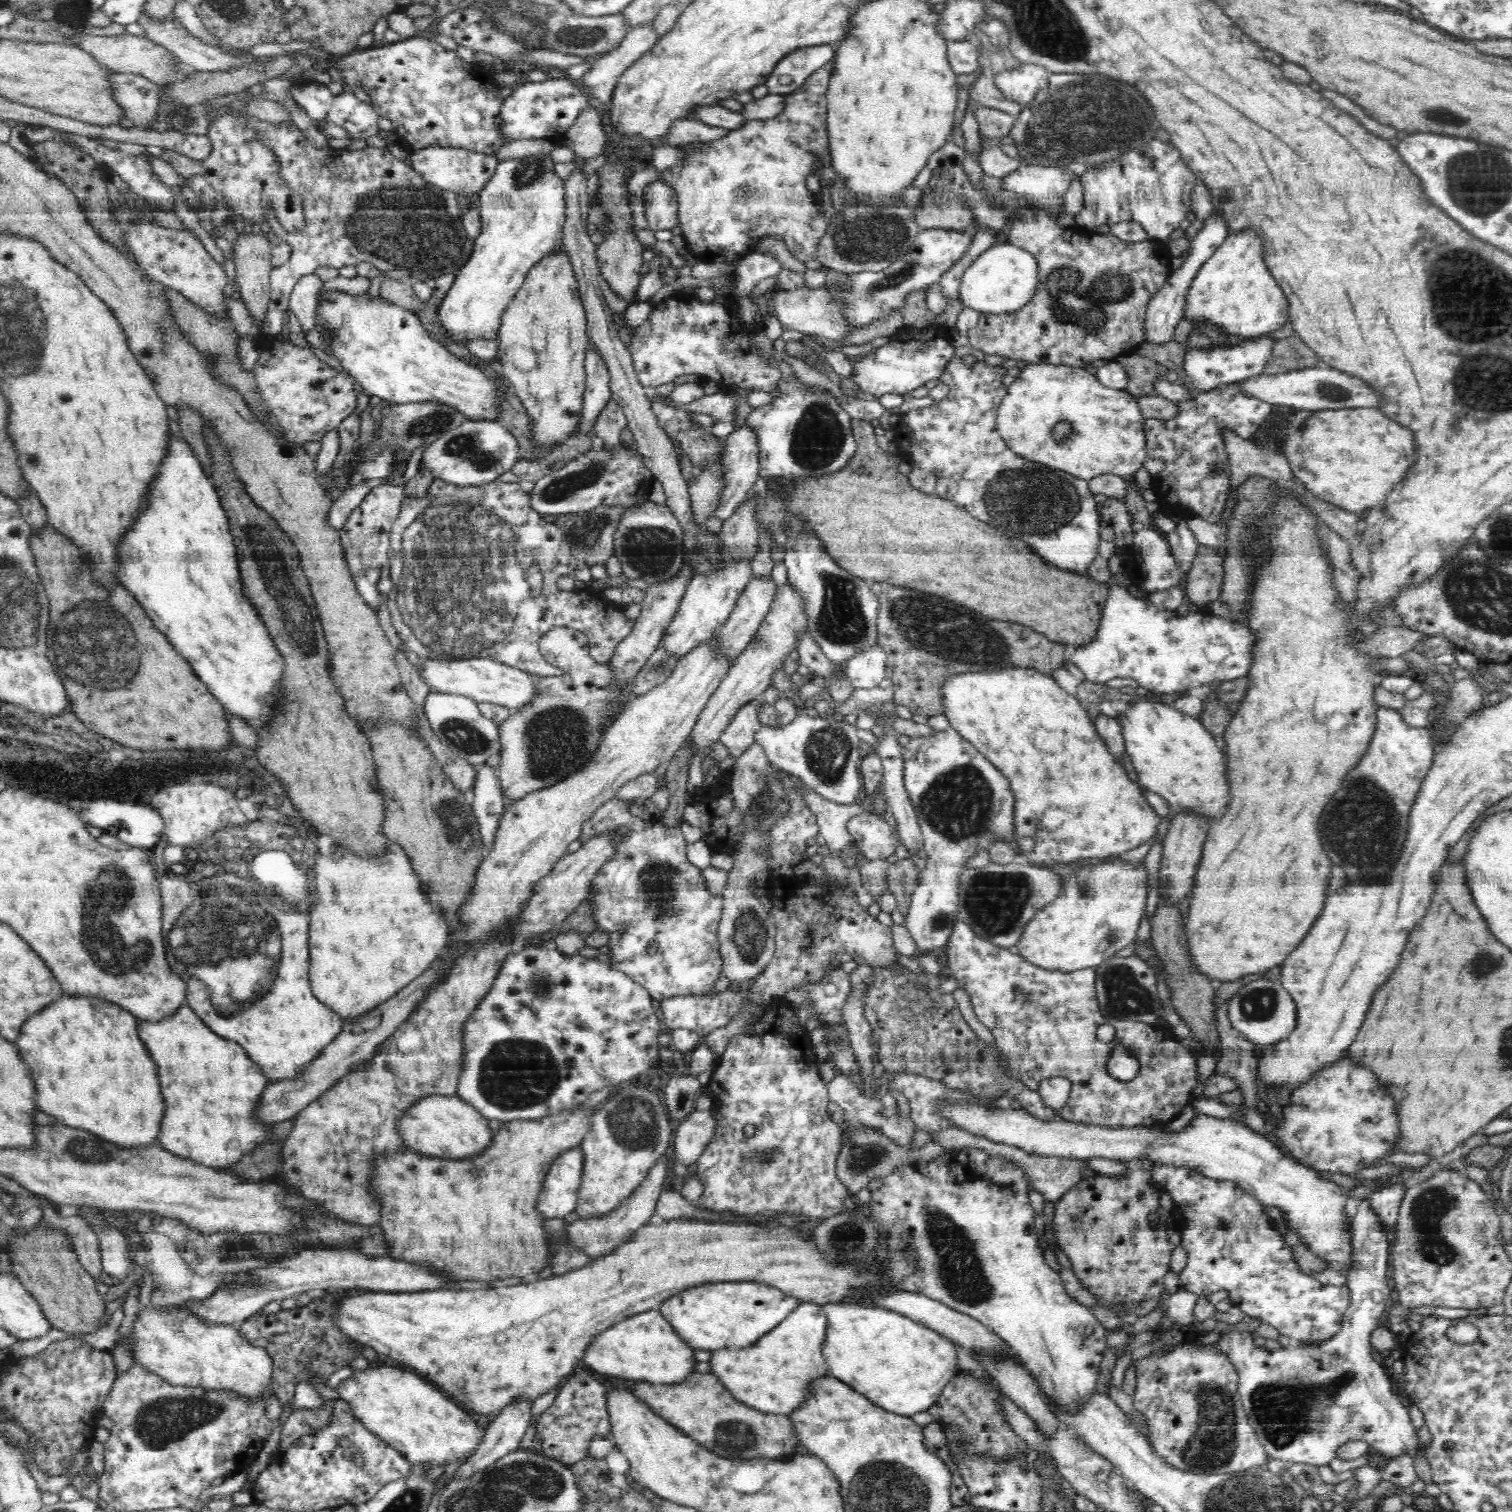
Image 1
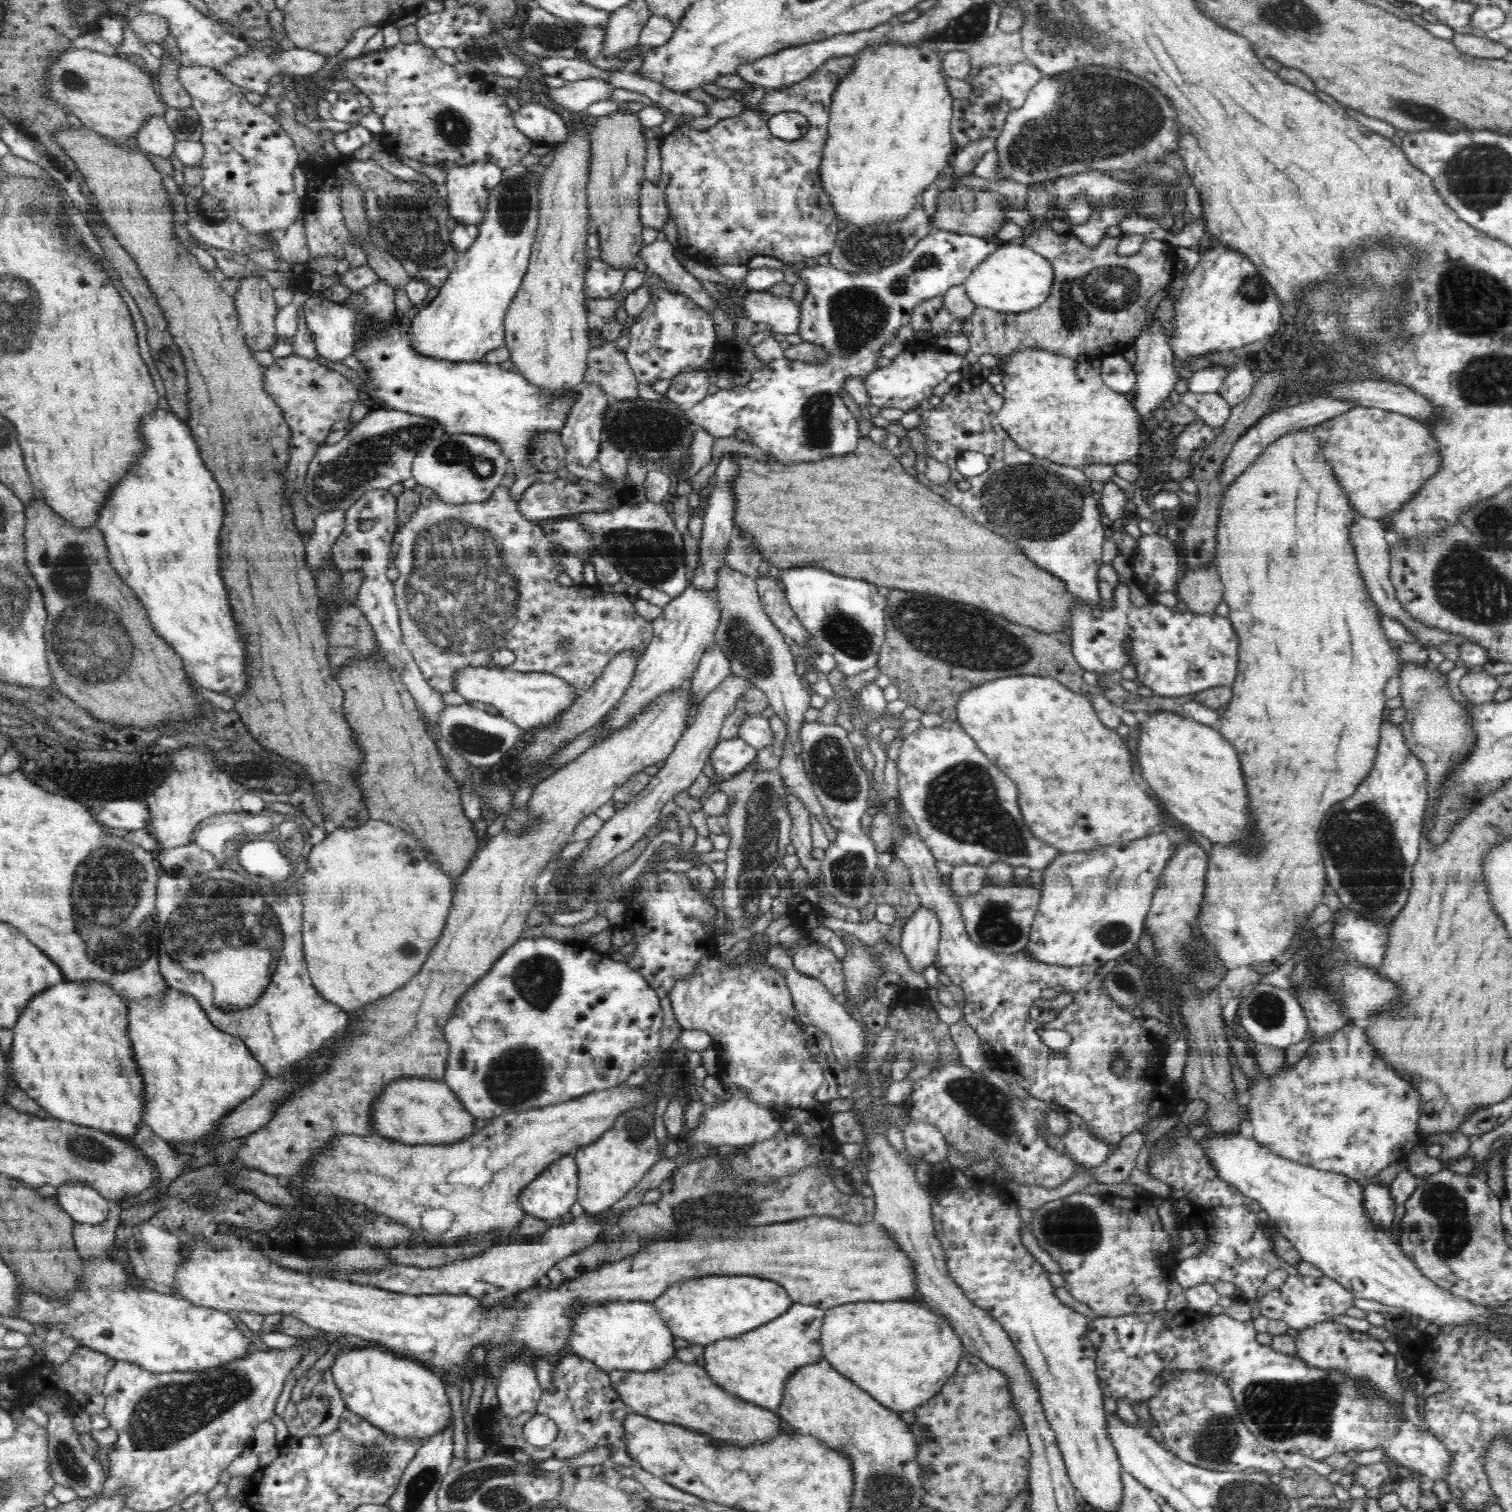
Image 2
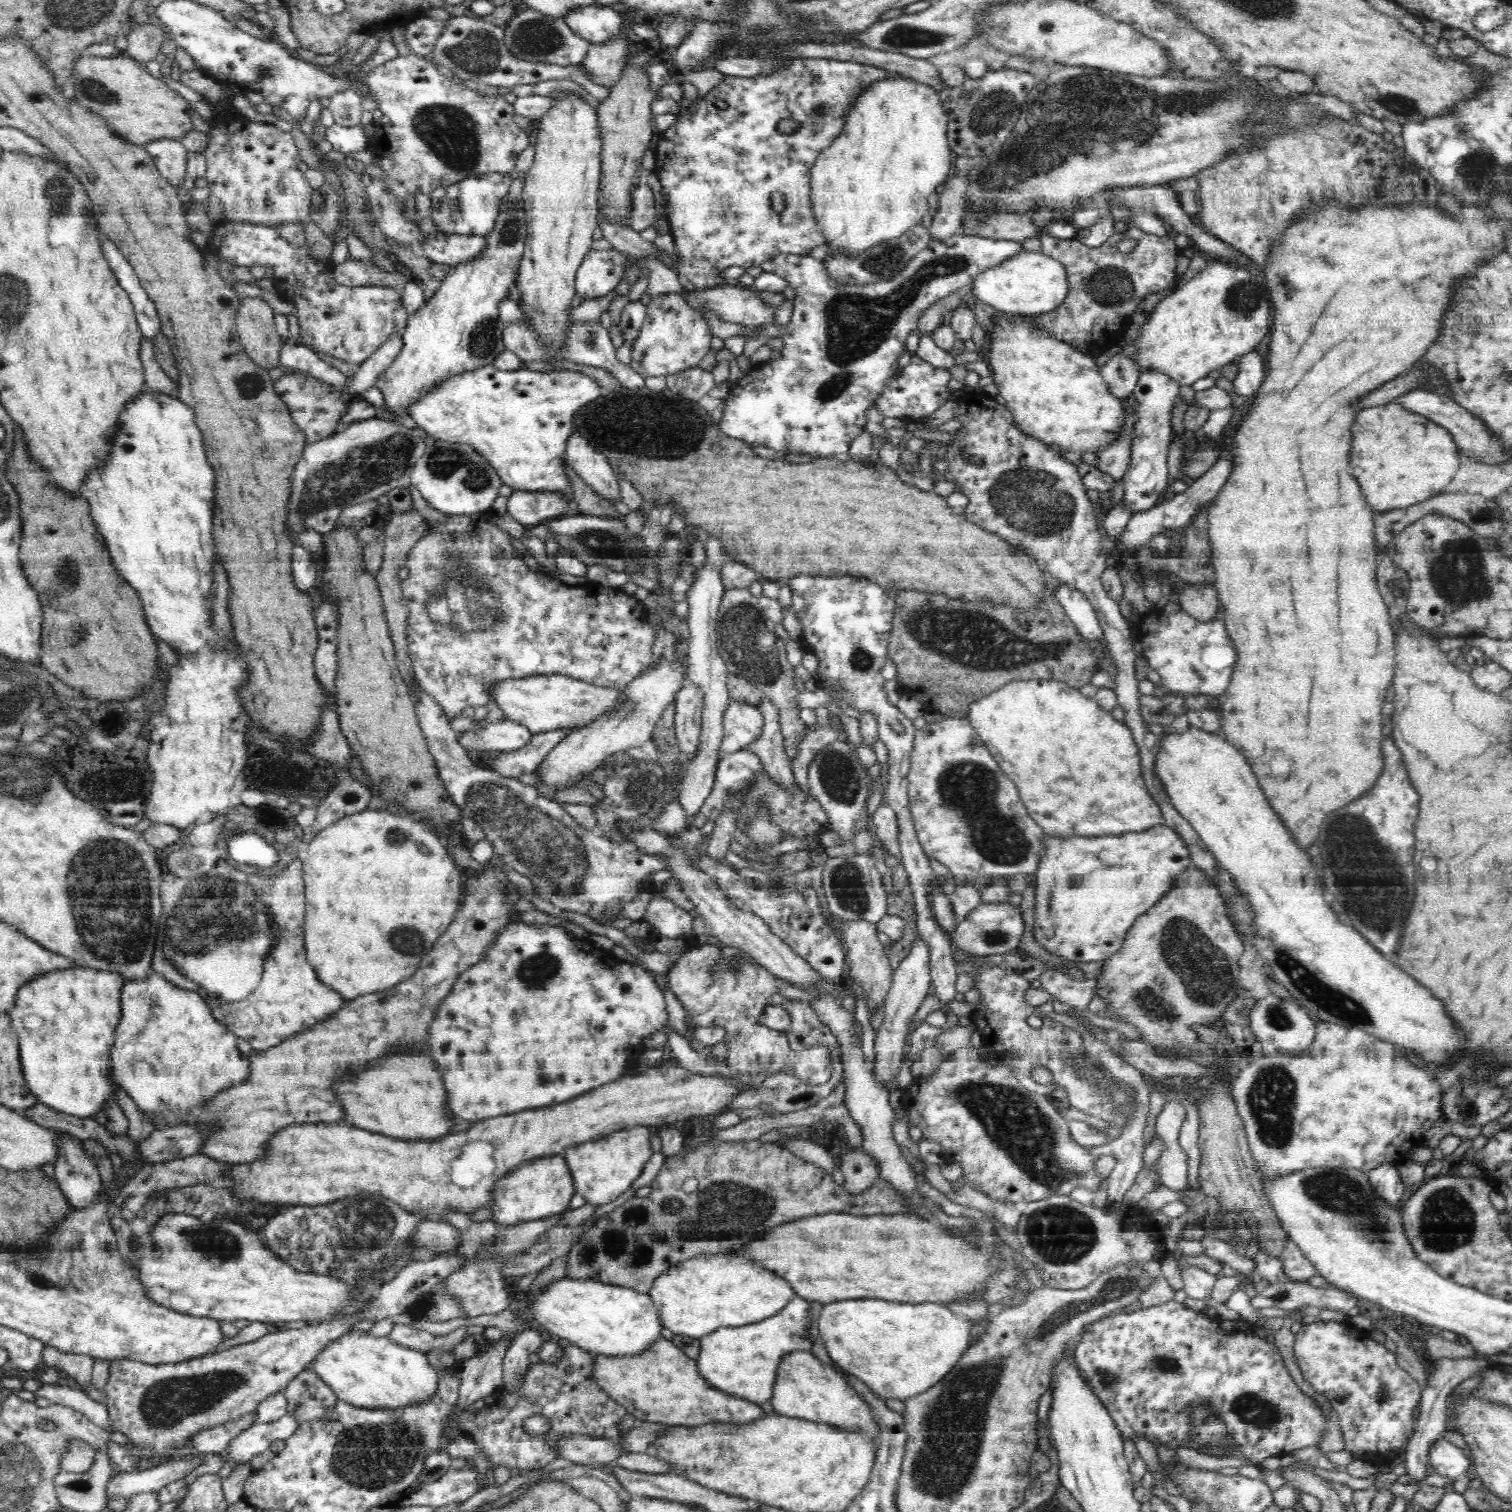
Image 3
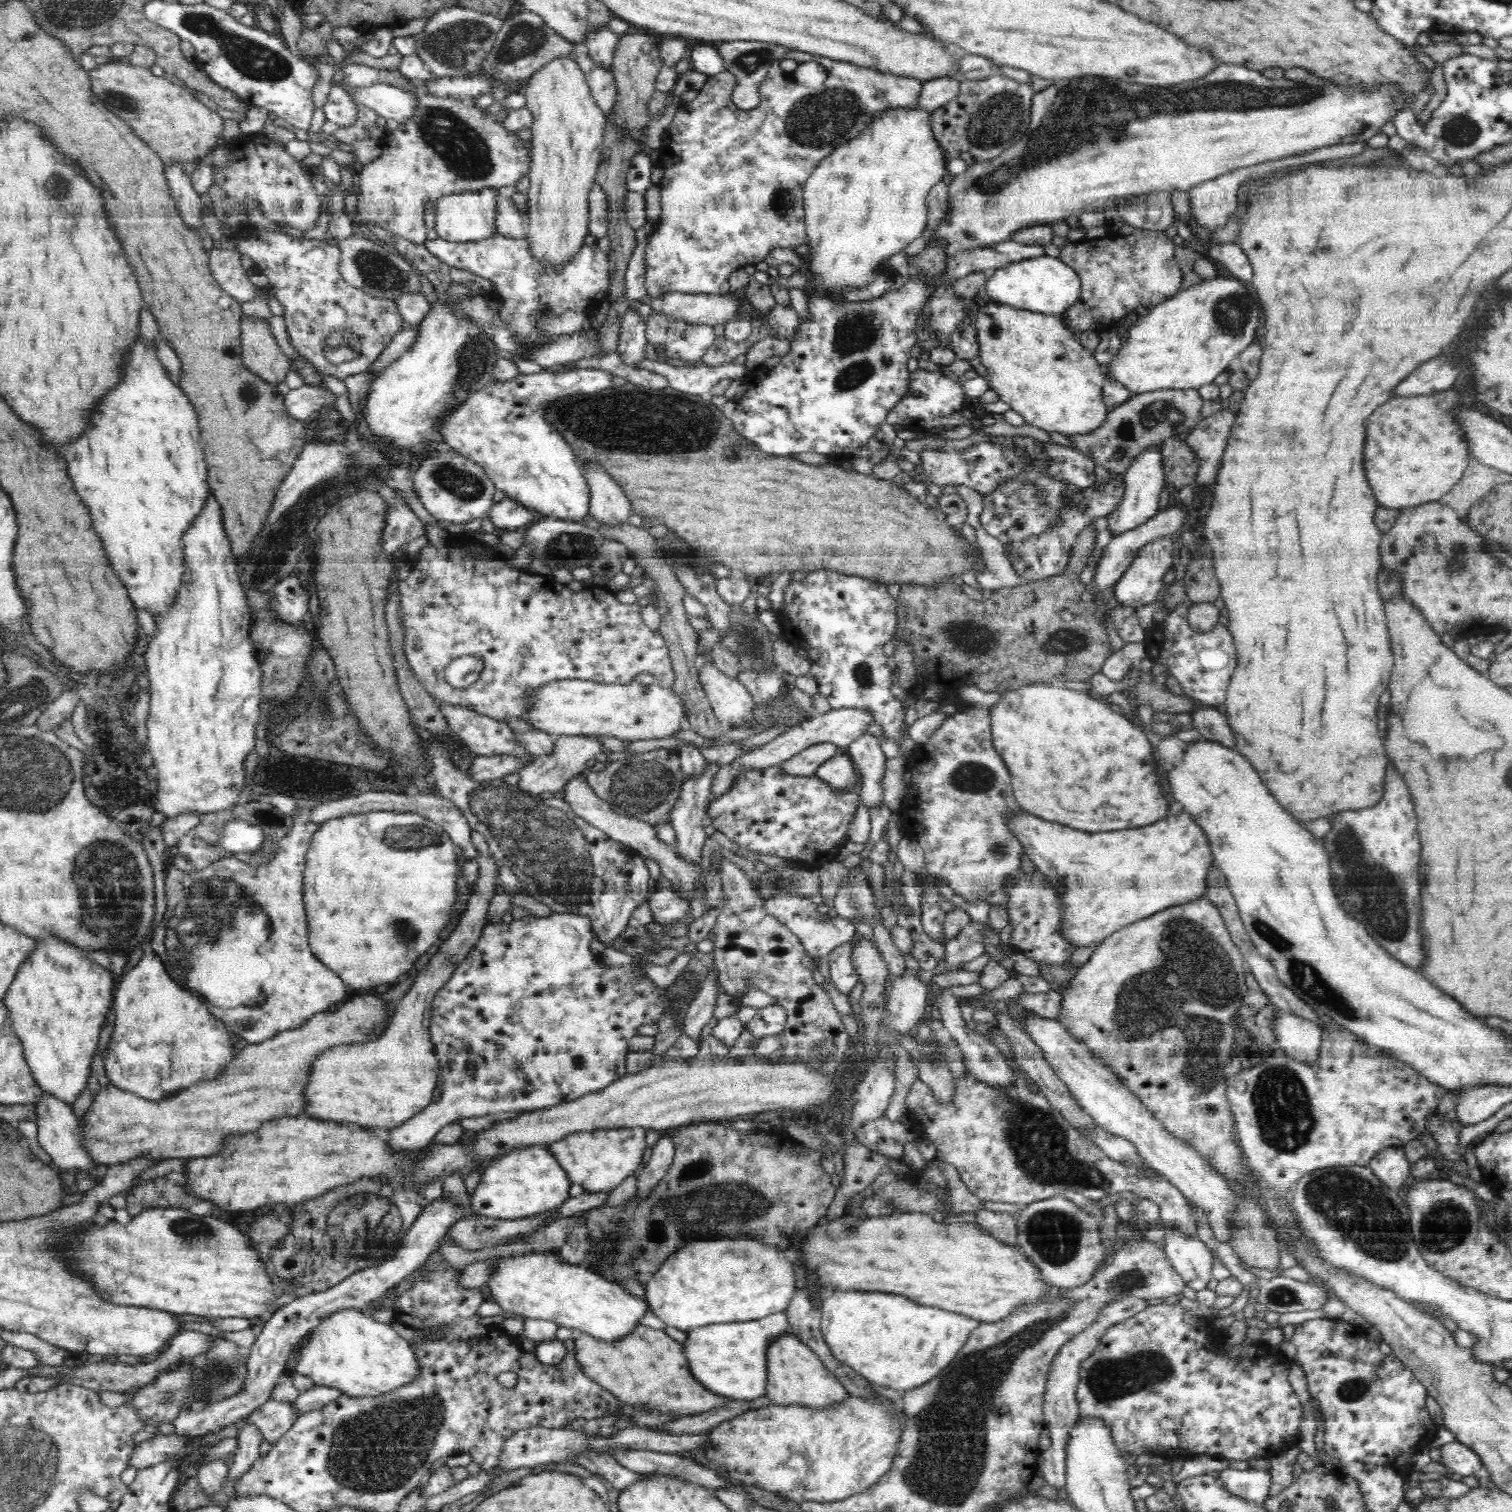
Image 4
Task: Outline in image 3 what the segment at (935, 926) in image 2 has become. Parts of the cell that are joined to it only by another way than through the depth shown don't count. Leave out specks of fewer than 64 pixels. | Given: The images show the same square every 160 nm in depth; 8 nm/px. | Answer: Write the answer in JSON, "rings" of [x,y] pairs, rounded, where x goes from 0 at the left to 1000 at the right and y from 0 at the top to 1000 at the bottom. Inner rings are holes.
{"rings":[[[608,620],[604,622],[602,631],[595,637],[595,640],[591,642],[591,649],[589,655],[585,661],[585,675],[583,677],[580,685],[579,685],[579,704],[577,706],[578,714],[581,718],[589,721],[587,718],[593,712],[595,708],[595,704],[600,697],[602,683],[607,677],[602,677],[603,672],[611,663],[612,657],[616,652],[616,639],[614,637],[615,628],[614,624]]]}

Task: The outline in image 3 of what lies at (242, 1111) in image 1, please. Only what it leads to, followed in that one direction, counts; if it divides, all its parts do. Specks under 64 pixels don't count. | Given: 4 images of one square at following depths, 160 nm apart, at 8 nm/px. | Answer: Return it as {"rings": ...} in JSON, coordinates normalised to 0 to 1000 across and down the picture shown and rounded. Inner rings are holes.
{"rings":[[[99,640],[98,647],[95,648],[87,648],[85,647],[83,649],[82,653],[79,656],[79,664],[80,664],[80,672],[79,672],[79,677],[78,677],[78,680],[77,680],[77,689],[75,689],[73,696],[74,708],[75,708],[75,712],[74,712],[79,717],[81,720],[82,720],[86,726],[89,728],[89,729],[92,731],[93,734],[95,734],[97,737],[100,737],[101,742],[103,743],[103,745],[118,745],[118,743],[122,743],[122,742],[124,742],[124,739],[127,739],[127,734],[130,734],[131,731],[133,731],[134,729],[138,729],[139,726],[142,724],[144,724],[146,721],[151,721],[152,718],[156,718],[157,716],[161,716],[163,713],[164,713],[165,710],[165,702],[164,699],[165,698],[167,694],[165,691],[165,689],[156,685],[154,683],[151,681],[150,679],[148,677],[146,677],[146,676],[143,676],[143,673],[140,670],[139,665],[136,664],[136,661],[135,659],[131,659],[130,656],[124,656],[124,655],[122,655],[112,649],[110,649],[108,646],[106,644],[103,644],[101,640]],[[107,700],[108,700],[108,712],[107,713],[104,713],[104,710],[106,710],[106,706],[107,706]],[[91,702],[97,702],[97,704],[99,704],[99,706],[102,706],[102,713],[99,713],[99,714],[93,714],[91,713],[91,710],[90,710],[90,708],[91,708],[91,705],[89,705],[89,704],[91,704]]]}

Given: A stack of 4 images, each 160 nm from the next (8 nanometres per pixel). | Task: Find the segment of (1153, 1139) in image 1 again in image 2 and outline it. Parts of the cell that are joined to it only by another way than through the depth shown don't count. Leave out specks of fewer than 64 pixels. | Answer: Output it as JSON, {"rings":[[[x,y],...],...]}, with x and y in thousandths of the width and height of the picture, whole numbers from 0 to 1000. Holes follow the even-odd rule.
{"rings":[[[820,749],[804,749],[804,751],[798,750],[793,755],[795,757],[797,765],[808,780],[815,783],[825,794],[831,794],[833,799],[839,802],[843,812],[854,822],[862,834],[870,837],[878,845],[887,849],[894,854],[896,858],[903,858],[905,860],[913,861],[917,864],[926,864],[937,871],[945,874],[948,877],[968,876],[969,875],[983,876],[987,869],[981,862],[975,862],[973,859],[966,858],[959,853],[950,851],[946,845],[943,845],[940,840],[928,829],[927,824],[925,824],[921,817],[914,815],[914,811],[907,806],[902,800],[902,786],[898,781],[890,776],[872,774],[868,771],[864,771],[857,768],[848,766],[840,760],[831,756],[828,753],[824,753]]]}

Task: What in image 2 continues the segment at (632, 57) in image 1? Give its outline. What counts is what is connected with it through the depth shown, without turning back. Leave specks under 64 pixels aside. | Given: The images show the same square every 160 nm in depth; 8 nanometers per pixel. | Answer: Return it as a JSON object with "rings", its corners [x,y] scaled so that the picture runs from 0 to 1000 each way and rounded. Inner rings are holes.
{"rings":[[[391,52],[375,54],[372,58],[364,60],[363,63],[366,69],[376,73],[389,72],[391,69],[399,66],[405,67],[407,58],[399,52]]]}

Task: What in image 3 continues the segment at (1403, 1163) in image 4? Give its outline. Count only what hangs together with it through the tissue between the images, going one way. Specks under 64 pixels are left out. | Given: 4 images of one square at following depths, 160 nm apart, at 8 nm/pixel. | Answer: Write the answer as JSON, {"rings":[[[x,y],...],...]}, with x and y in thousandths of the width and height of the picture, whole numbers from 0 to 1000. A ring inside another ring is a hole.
{"rings":[[[915,769],[905,776],[909,789],[917,795],[918,798],[926,798],[930,784],[925,775],[925,771]]]}

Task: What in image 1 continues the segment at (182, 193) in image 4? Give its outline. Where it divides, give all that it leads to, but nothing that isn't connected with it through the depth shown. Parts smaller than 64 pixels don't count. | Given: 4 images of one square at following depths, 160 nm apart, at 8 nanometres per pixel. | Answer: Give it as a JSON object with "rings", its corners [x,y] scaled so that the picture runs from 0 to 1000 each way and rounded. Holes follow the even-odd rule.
{"rings":[[[77,47],[73,49],[73,55],[76,58],[77,66],[81,71],[83,77],[89,81],[88,83],[101,85],[107,57],[92,49]]]}

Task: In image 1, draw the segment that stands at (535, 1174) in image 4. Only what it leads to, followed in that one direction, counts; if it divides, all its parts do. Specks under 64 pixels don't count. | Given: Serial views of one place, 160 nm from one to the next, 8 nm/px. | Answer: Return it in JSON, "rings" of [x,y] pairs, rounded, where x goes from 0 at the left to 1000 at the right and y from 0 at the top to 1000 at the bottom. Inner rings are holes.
{"rings":[[[384,757],[373,761],[364,772],[360,780],[354,800],[360,806],[373,805],[380,802],[386,772],[386,761]]]}

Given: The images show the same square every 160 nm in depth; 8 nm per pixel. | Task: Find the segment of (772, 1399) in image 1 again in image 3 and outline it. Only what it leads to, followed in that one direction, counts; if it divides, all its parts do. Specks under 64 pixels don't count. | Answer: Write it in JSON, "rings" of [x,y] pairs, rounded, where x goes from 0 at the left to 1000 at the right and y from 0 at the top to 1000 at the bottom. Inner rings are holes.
{"rings":[[[526,856],[515,869],[503,874],[492,877],[480,877],[463,884],[462,905],[463,910],[481,923],[493,925],[502,929],[510,927],[515,902],[524,893],[537,893],[537,886],[534,882],[536,877],[536,862]]]}

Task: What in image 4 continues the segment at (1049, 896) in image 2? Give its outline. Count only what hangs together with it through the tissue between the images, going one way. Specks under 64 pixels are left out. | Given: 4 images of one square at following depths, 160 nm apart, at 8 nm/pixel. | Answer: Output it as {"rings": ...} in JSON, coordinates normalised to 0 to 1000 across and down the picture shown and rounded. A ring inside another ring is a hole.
{"rings":[[[677,535],[665,538],[665,542],[667,543],[667,548],[669,548],[672,556],[675,556],[677,563],[684,571],[685,575],[689,577],[702,592],[706,604],[704,604],[701,618],[712,628],[728,626],[731,620],[750,610],[769,604],[774,599],[783,599],[798,593],[798,578],[803,572],[800,556],[788,538],[783,536],[778,539],[772,538],[762,546],[726,552],[693,544]]]}

